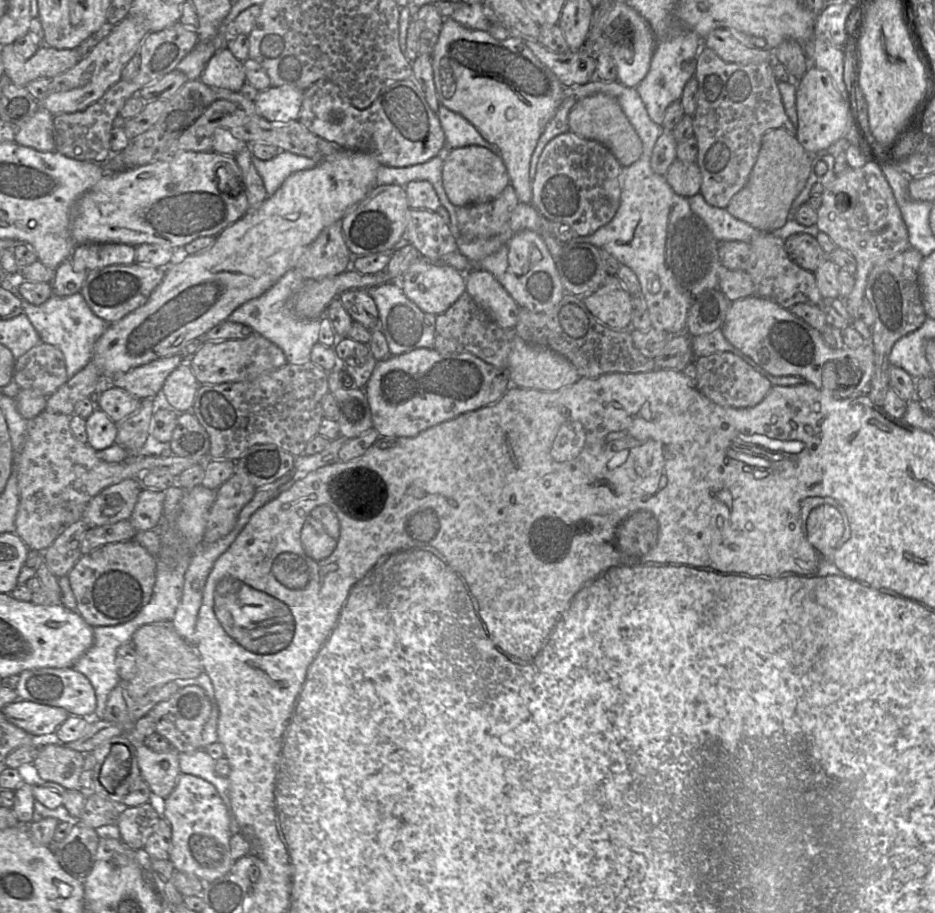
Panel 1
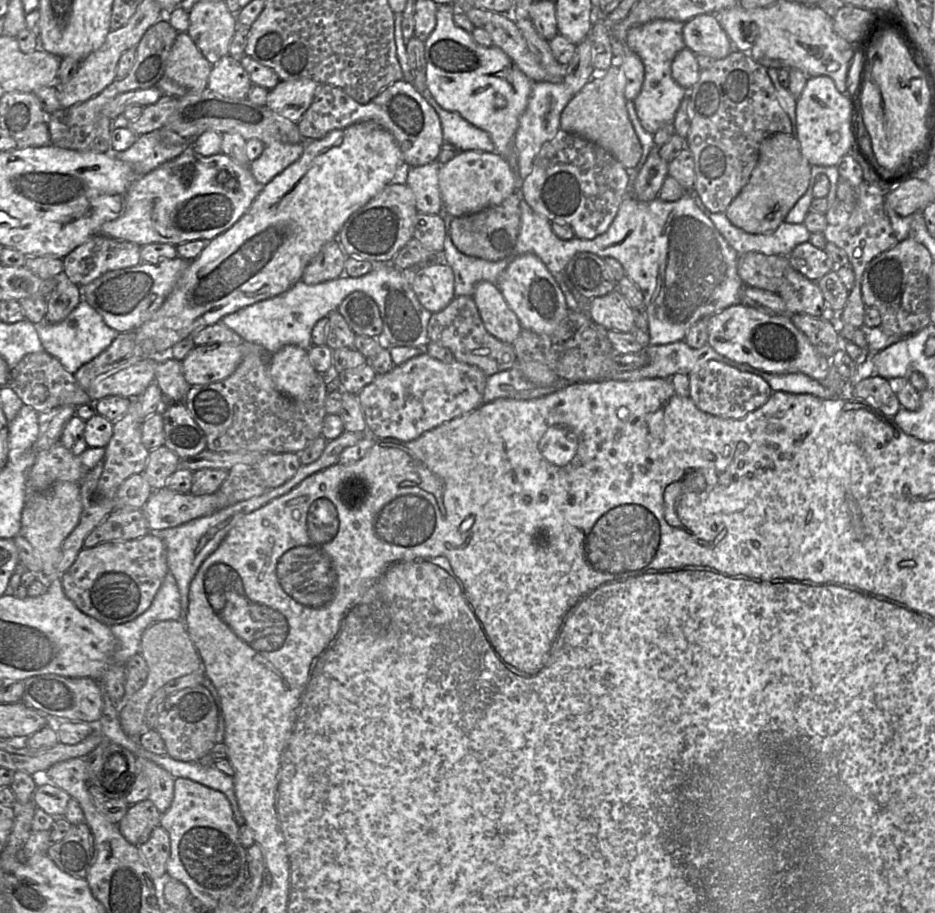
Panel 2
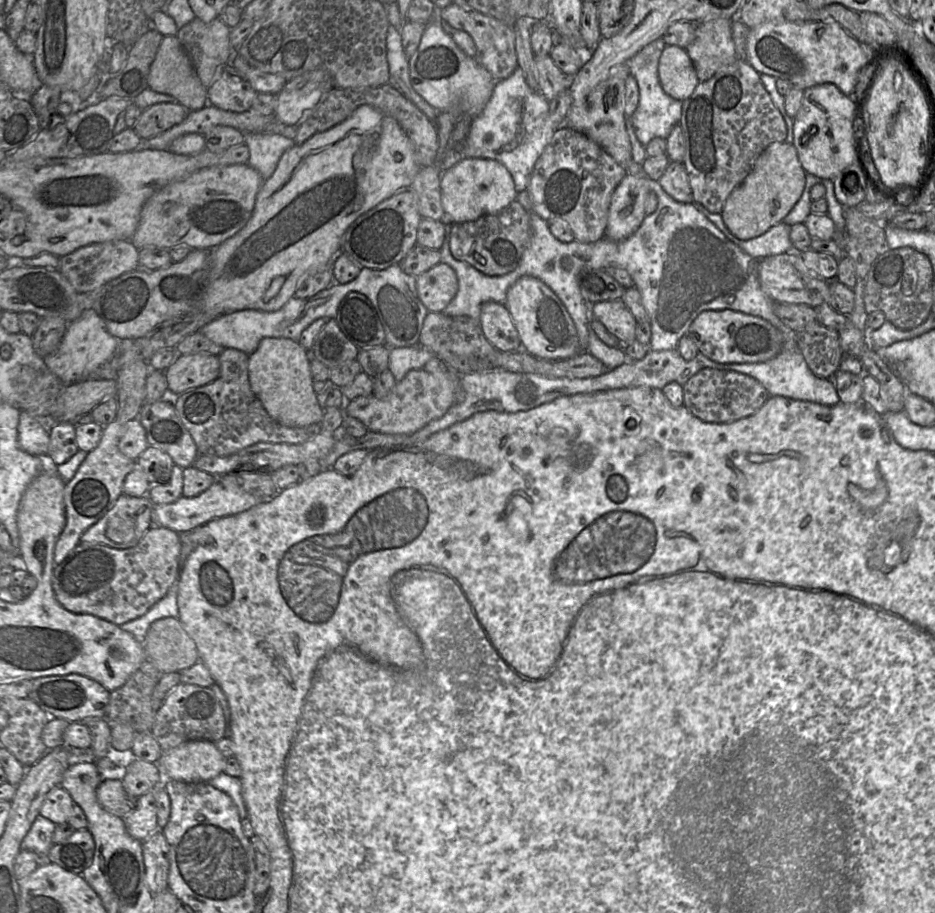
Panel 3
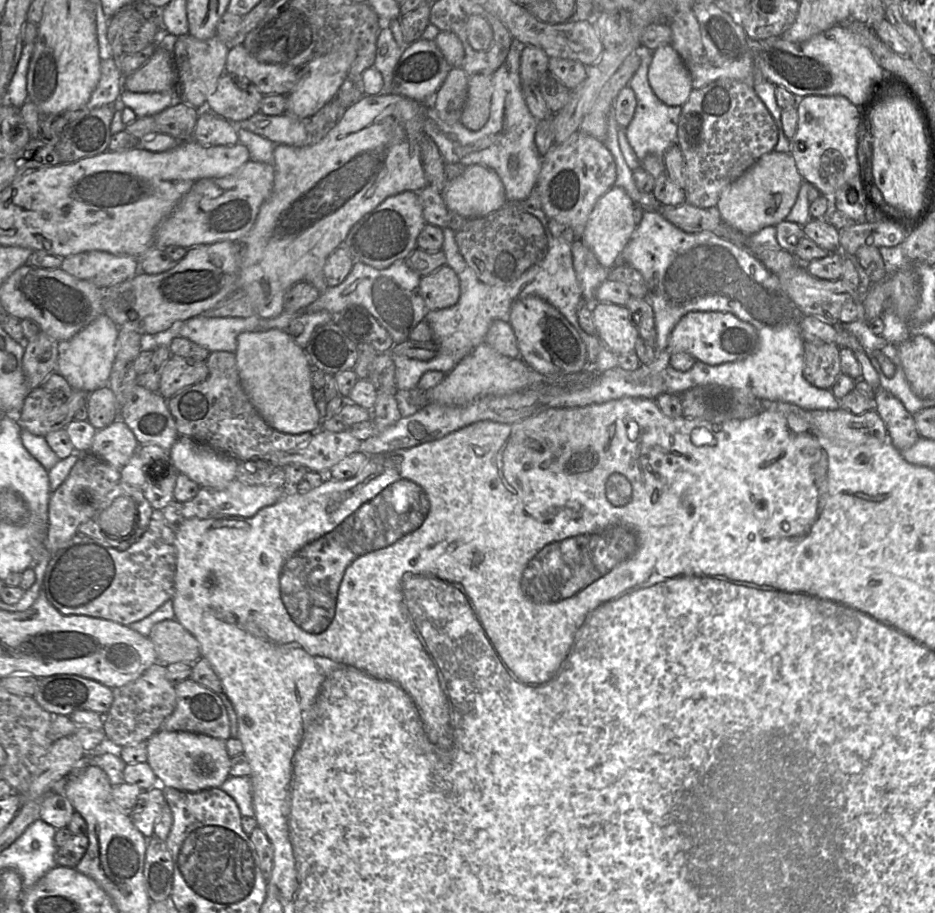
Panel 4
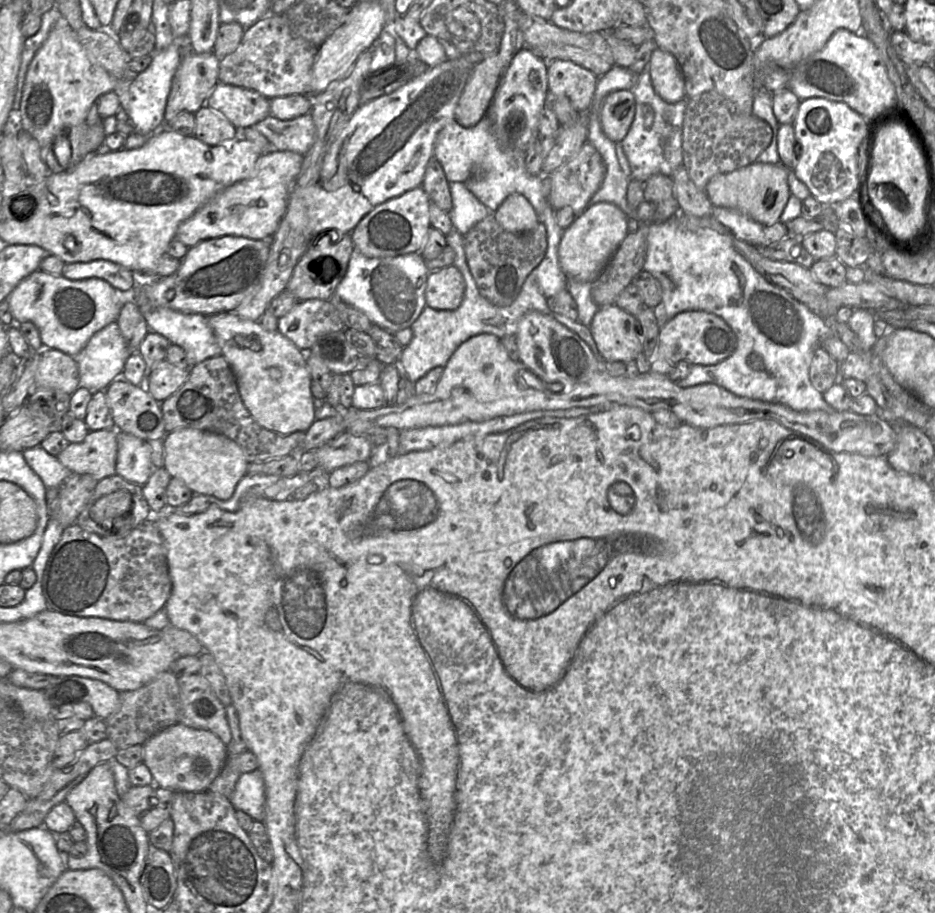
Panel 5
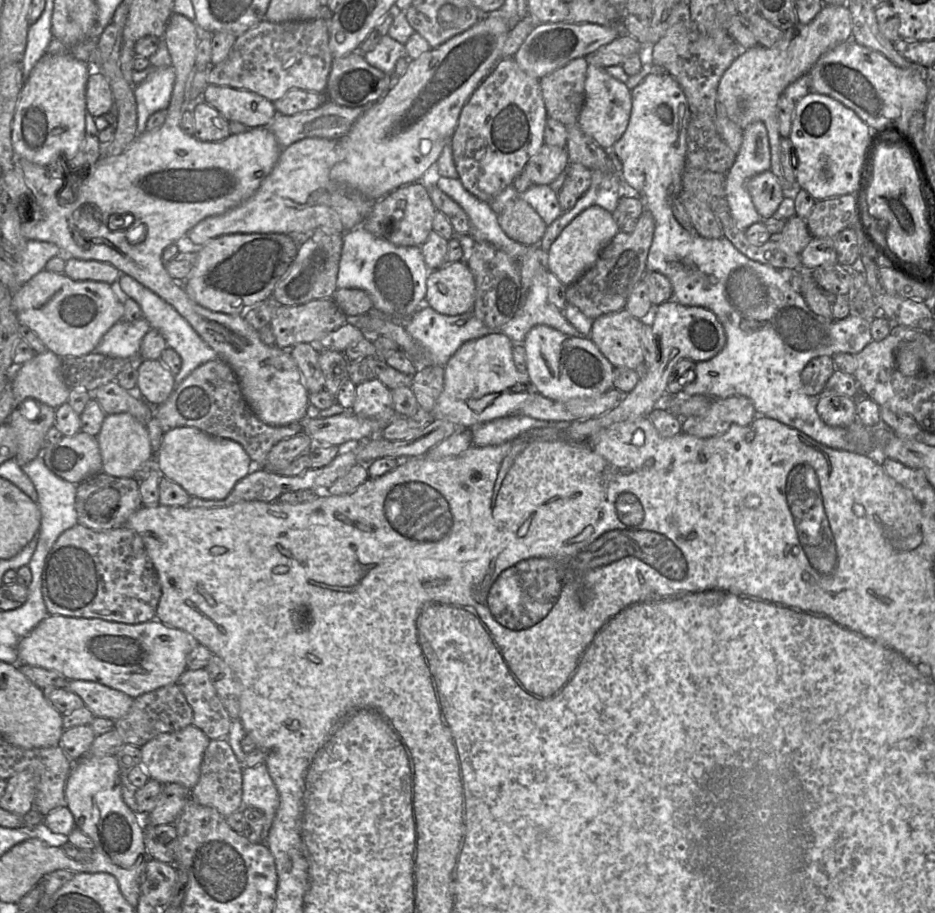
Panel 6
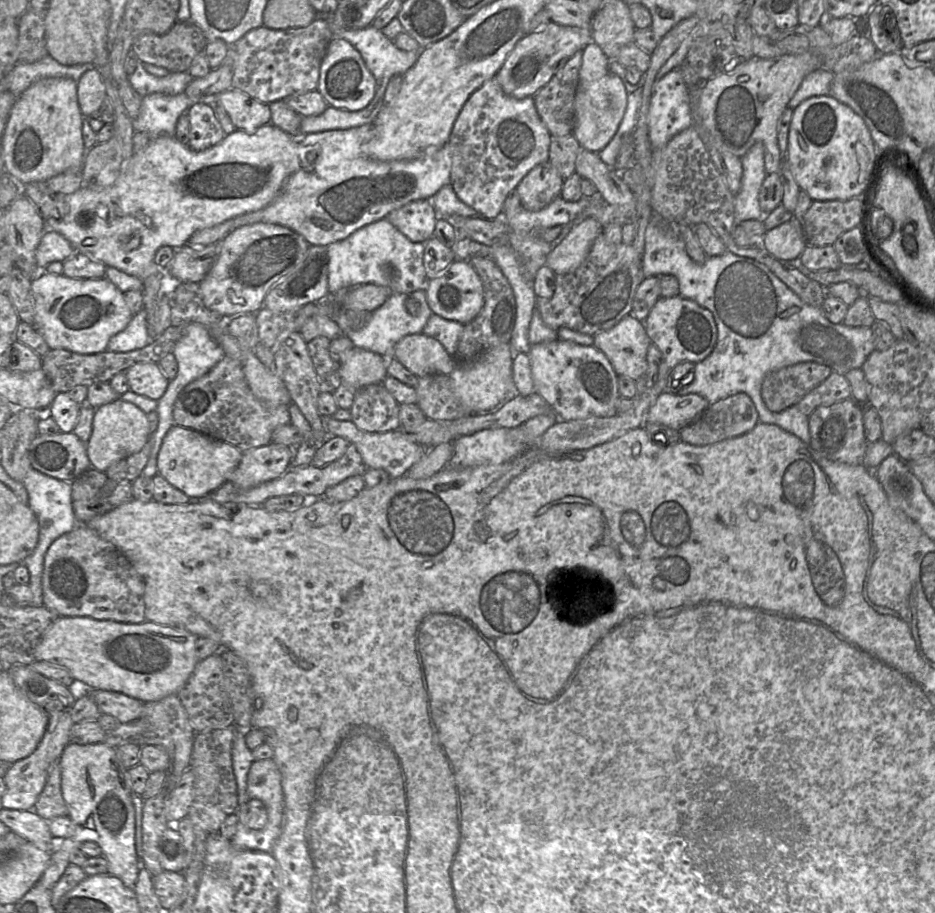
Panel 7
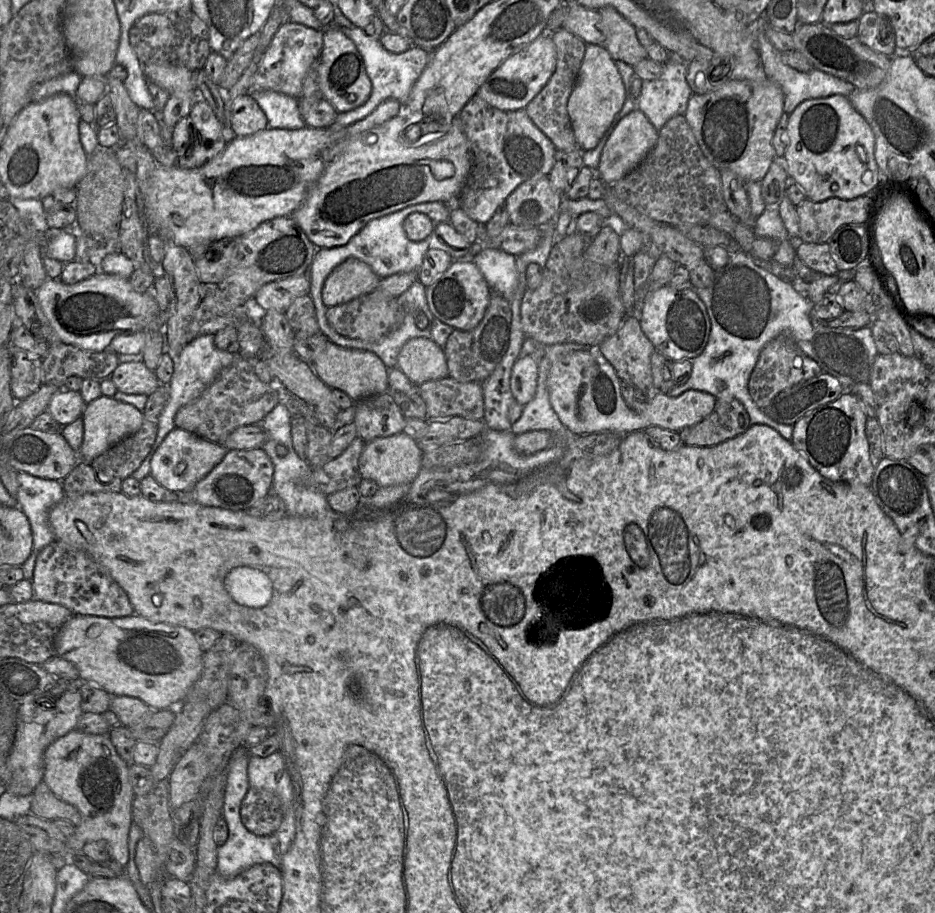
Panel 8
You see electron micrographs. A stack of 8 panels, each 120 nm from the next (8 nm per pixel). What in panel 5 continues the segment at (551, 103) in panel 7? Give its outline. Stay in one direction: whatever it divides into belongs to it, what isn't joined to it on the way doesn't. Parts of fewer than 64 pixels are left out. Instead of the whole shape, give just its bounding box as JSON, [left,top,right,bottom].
[547,61,598,114]

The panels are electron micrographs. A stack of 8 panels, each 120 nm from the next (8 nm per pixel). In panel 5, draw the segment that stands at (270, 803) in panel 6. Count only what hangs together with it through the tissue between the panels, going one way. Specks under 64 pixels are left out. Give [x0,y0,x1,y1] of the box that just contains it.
[230,769,265,821]

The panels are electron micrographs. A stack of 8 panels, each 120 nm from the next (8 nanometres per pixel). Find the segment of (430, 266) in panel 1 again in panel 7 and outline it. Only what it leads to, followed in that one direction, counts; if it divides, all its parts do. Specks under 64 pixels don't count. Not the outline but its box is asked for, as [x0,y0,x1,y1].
[426,259,483,325]

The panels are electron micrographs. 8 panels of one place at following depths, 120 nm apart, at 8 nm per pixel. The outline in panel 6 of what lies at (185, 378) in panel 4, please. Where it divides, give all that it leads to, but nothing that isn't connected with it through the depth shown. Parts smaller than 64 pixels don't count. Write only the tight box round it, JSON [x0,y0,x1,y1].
[136,359,175,406]

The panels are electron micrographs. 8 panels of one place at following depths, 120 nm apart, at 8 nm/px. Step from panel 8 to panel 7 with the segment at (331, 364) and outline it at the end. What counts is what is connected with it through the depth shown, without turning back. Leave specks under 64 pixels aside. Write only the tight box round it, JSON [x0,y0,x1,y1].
[339,346,387,391]

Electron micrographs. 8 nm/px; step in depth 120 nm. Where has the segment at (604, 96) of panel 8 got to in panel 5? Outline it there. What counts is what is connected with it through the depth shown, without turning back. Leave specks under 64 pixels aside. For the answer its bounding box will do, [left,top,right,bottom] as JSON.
[600,90,635,143]

